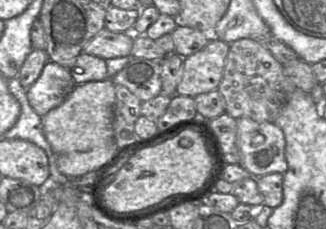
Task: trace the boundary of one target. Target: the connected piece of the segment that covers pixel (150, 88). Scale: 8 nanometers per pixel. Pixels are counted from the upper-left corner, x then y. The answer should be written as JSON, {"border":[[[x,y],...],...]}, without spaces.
{"border":[[[130,58],[112,79],[115,85],[126,87],[141,102],[161,93],[161,61]]]}

